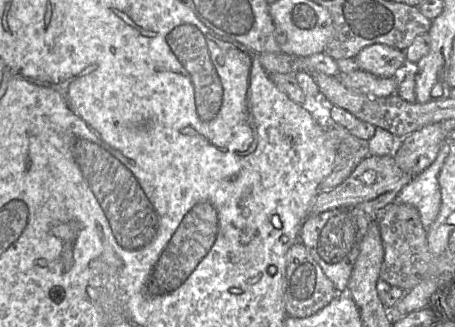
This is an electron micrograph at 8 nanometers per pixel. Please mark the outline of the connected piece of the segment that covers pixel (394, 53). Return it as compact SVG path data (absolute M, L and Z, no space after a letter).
M385 44L366 46L358 53L356 58L359 70L382 78L400 76L408 65L404 51Z

